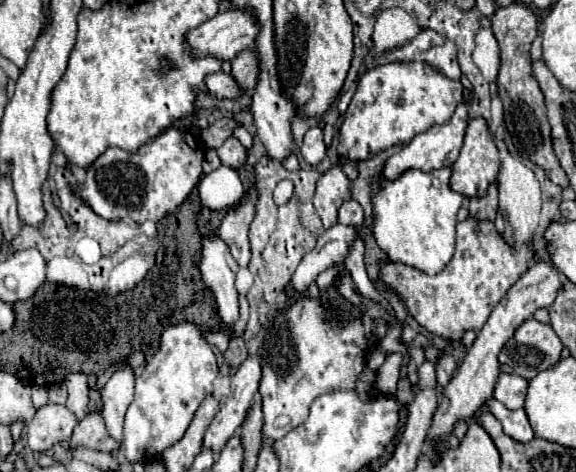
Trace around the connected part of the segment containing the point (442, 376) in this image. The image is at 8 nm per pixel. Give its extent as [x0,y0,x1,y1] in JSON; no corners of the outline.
[437,355,455,387]

